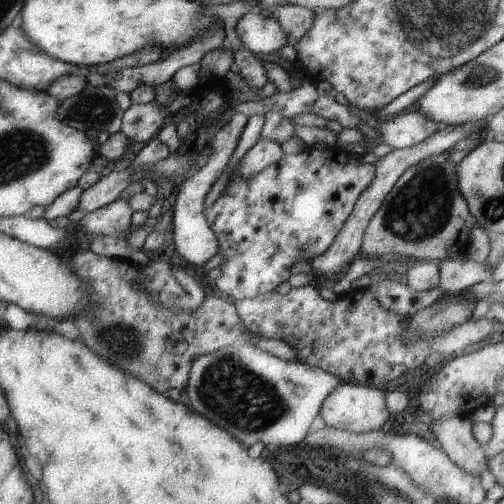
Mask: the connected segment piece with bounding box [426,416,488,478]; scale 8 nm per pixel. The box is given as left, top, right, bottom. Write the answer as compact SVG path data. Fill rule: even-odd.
M452 416L452 418L442 418L438 422L432 422L426 428L426 432L435 434L436 438L440 441L441 448L448 455L448 458L456 463L456 466L470 474L474 474L474 476L482 478L483 472L488 469L488 456L486 446L480 444L474 438L472 424L473 422L467 416Z

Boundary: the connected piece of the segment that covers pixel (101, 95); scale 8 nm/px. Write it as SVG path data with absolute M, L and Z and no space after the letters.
M86 85L80 94L65 98L58 108L58 120L76 130L116 133L122 126L124 111L116 101L117 91Z

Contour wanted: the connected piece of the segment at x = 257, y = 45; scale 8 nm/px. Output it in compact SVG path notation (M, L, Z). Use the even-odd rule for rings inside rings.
M249 11L236 23L236 32L243 46L261 57L268 53L276 53L288 44L288 36L282 26L274 20L274 16L264 18L257 11Z

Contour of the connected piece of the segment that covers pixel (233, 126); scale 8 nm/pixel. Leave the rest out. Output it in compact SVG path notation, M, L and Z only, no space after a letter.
M236 112L231 115L230 122L220 132L216 132L216 136L213 139L213 151L208 160L206 160L206 164L199 167L194 176L188 177L187 180L184 180L180 184L180 190L174 204L173 215L175 247L180 257L184 258L186 262L198 267L206 266L207 262L213 256L216 256L218 250L220 250L216 234L212 232L212 228L210 228L210 224L206 220L206 214L204 214L206 194L208 194L208 191L224 170L226 170L226 166L230 162L230 156L234 154L234 149L240 140L240 136L249 118L250 116L246 116L242 112Z

